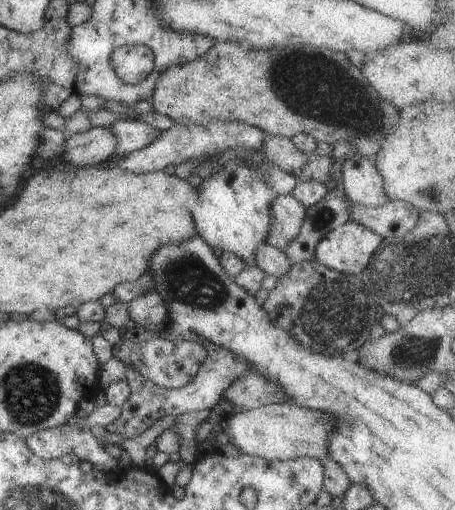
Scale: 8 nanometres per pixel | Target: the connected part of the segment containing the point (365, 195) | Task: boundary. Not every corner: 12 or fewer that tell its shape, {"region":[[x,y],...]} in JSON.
{"region":[[371,157],[341,163],[348,200],[367,207],[391,201]]}

